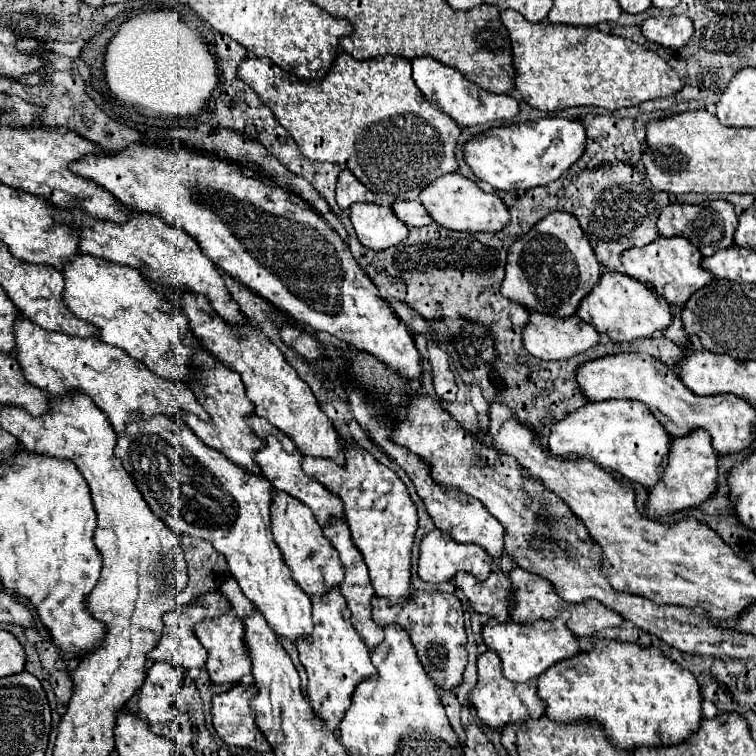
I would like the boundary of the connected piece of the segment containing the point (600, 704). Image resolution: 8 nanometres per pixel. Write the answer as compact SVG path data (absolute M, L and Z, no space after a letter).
M598 639L592 649L584 651L584 655L576 655L576 659L568 659L568 663L556 663L556 667L552 667L552 671L544 671L544 675L538 677L538 695L540 699L544 699L544 705L546 705L546 715L552 719L552 721L558 721L558 723L574 723L574 721L580 721L580 719L592 719L592 721L598 721L606 731L608 731L608 737L612 739L612 743L616 743L616 747L620 749L632 749L632 747L640 747L640 745L676 745L680 743L680 739L684 741L688 735L692 735L698 725L700 725L700 719L702 719L702 711L700 711L700 687L698 687L698 681L696 677L690 673L690 671L684 671L676 661L668 659L658 647L642 647L638 643L626 643L626 641L612 641L612 639Z

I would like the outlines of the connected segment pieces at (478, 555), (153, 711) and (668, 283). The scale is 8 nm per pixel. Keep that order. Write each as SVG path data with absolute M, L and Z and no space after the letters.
M438 529L430 531L420 543L420 559L418 559L418 575L420 575L420 579L440 583L440 581L452 579L458 571L468 571L478 581L484 581L484 579L488 579L488 575L492 571L492 559L488 559L488 553L484 549L476 547L474 543L462 543L460 545L450 535L444 535Z
M154 663L140 689L138 707L150 725L172 721L176 715L176 693L182 687L184 671L170 663Z
M658 237L656 241L648 243L648 247L630 247L622 255L624 273L650 283L658 295L662 295L670 305L684 305L688 297L710 283L712 275L700 267L700 251L688 243L688 239L664 239Z

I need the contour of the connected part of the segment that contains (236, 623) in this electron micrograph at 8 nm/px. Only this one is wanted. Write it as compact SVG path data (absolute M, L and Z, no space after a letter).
M222 615L214 619L204 619L200 625L196 625L196 637L208 651L206 671L210 679L218 685L232 685L240 683L246 675L250 675L252 661L248 659L248 651L244 651L244 623L242 619L234 615Z

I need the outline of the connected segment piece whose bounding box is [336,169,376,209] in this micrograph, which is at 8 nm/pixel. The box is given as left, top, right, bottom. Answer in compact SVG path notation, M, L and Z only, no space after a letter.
M344 169L338 177L338 183L336 183L336 201L340 205L340 209L348 209L352 203L356 201L374 201L376 195L366 189L354 175L352 171Z

